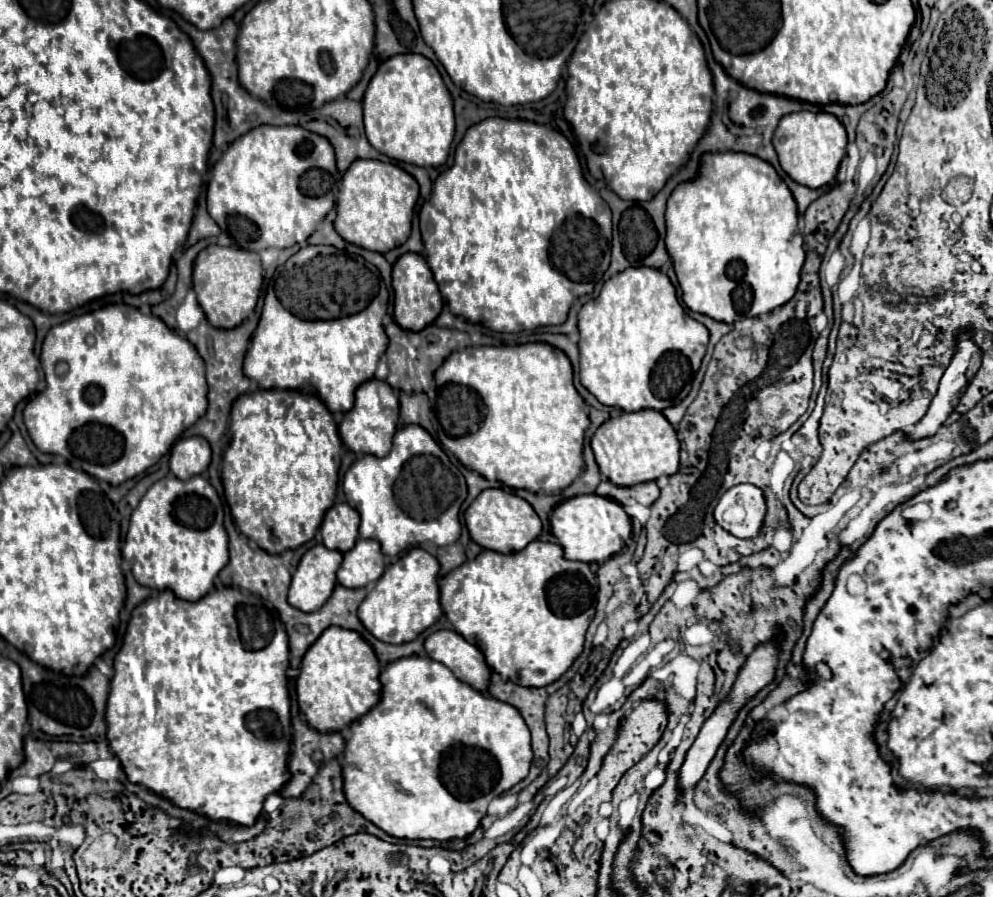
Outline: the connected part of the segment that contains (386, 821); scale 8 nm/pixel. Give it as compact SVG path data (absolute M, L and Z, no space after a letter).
M410 656L410 658L400 658L396 662L390 662L386 666L386 670L382 670L380 674L380 682L382 682L382 700L368 712L364 714L360 720L356 720L350 726L350 740L346 742L346 750L344 750L344 794L348 798L348 804L360 812L364 818L368 818L370 822L374 822L378 828L382 828L386 834L396 836L396 838L408 838L408 840L418 840L418 838L432 838L432 840L452 840L452 838L466 838L470 836L478 826L480 820L486 816L486 806L488 802L510 790L514 784L518 784L522 778L528 776L528 768L532 762L531 734L524 722L524 718L518 714L518 710L514 710L514 706L506 704L506 702L498 702L496 698L490 698L486 694L480 694L478 690L474 690L472 686L460 682L446 666L442 666L440 662L434 662L430 658L422 658L422 656Z

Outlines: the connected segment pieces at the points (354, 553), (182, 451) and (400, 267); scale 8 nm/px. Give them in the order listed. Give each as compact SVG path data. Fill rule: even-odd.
M358 540L352 550L344 554L338 570L338 582L344 588L364 588L376 582L384 572L384 554L376 540Z
M202 436L180 438L170 452L170 470L174 476L186 480L202 474L210 464L210 444Z
M404 254L396 260L392 272L392 288L394 288L394 320L404 330L418 332L426 326L434 324L434 320L442 312L442 296L434 282L432 270L422 254Z

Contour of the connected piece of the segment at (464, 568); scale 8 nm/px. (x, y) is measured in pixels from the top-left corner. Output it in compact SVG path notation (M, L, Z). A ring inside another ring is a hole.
M540 540L530 542L522 552L514 552L514 554L498 554L498 552L492 552L492 550L482 550L474 560L468 560L462 566L454 568L440 582L440 602L442 602L444 614L450 620L450 624L454 626L454 630L458 634L462 634L470 644L474 644L482 650L488 666L492 670L496 670L500 674L500 678L512 680L514 684L520 684L520 686L534 686L534 688L548 686L548 684L556 682L574 664L574 660L580 656L582 646L584 646L584 634L586 634L588 624L590 624L590 620L594 618L594 612L596 612L596 592L598 592L598 580L596 580L594 572L590 570L590 566L586 562L566 560L562 546L552 544L552 542L540 542Z

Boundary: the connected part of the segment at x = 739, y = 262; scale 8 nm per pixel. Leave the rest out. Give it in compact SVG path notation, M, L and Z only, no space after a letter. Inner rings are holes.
M724 152L724 154L706 154L704 162L702 162L702 170L700 176L694 182L686 182L680 184L672 196L668 198L668 208L666 208L666 250L674 262L674 270L682 288L682 300L684 304L700 314L706 314L714 320L720 322L736 322L736 320L744 320L744 318L754 318L760 316L764 312L772 312L774 308L786 304L794 292L796 286L800 282L800 268L804 264L804 240L798 234L798 212L796 212L796 202L788 190L788 186L784 184L784 180L776 174L776 170L764 162L758 156L752 154L734 154L734 152Z

